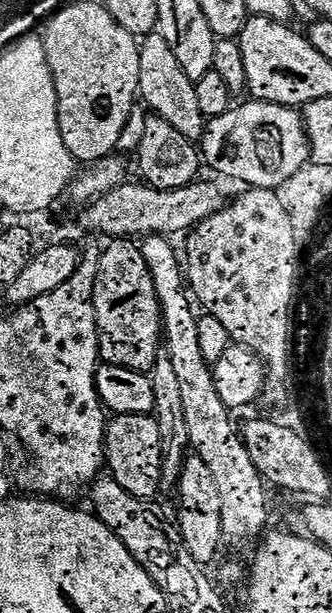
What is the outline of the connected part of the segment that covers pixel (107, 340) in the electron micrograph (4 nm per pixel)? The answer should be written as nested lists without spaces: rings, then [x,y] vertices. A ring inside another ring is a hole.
[[[114,238],[109,247],[99,254],[97,263],[97,279],[93,303],[97,317],[97,342],[101,345],[100,361],[112,366],[142,372],[152,371],[157,357],[163,350],[163,323],[161,305],[155,292],[155,284],[151,272],[147,268],[147,260],[143,260],[143,252],[136,241],[126,238]]]

